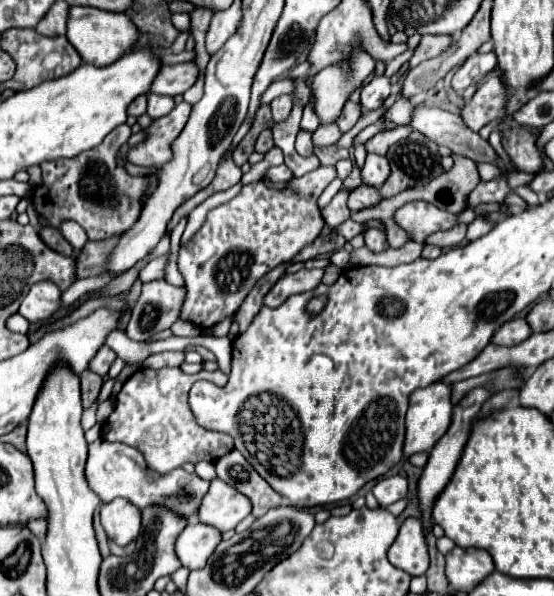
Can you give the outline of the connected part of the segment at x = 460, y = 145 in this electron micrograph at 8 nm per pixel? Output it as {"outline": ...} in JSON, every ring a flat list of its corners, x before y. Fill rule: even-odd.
{"outline":[[417,106,413,110,413,118,409,126,431,142,439,146,447,146,451,152,467,156,475,162,493,162,495,150,487,140,483,140,477,132,469,130,459,114,445,112,441,108]]}

